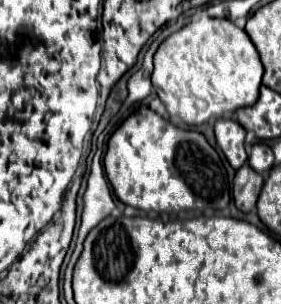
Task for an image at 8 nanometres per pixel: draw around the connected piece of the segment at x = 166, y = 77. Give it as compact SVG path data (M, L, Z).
M209 16L191 20L159 46L151 76L153 90L165 102L169 114L189 126L251 106L259 96L261 78L263 64L247 32L227 18Z

